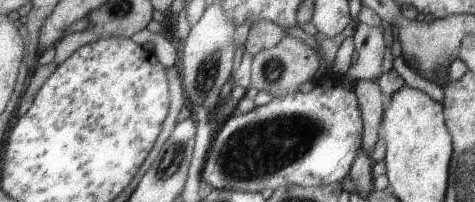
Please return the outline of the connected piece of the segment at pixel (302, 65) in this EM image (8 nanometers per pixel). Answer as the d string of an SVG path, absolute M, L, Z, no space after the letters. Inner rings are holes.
M294 36L284 37L278 45L262 49L252 59L251 84L258 91L271 93L273 97L286 97L299 91L299 87L314 78L318 71L320 55L318 51Z

